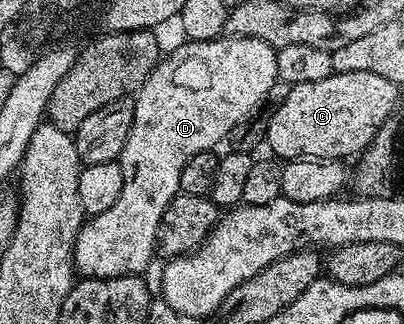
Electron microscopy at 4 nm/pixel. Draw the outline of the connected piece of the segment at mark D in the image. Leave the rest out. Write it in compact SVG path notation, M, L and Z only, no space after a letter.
M232 36L229 38L219 38L216 40L191 40L182 42L182 45L175 50L171 56L163 55L158 61L158 65L148 74L144 86L134 96L134 117L132 118L132 130L128 134L128 142L124 142L124 150L121 159L124 161L124 190L120 190L120 198L109 210L104 210L104 214L91 216L83 223L78 231L78 237L74 243L74 266L83 277L103 280L104 278L116 278L117 276L137 276L145 273L145 268L149 266L150 259L155 259L156 245L158 242L158 227L164 218L164 210L168 210L168 202L172 202L174 196L179 195L180 174L184 171L184 166L188 166L188 158L192 158L201 152L208 152L217 149L217 144L227 139L230 133L235 131L258 107L262 104L262 99L273 90L274 84L278 80L278 67L276 58L278 53L268 42L260 38L251 36Z

